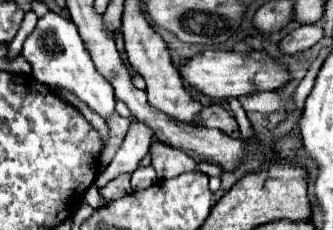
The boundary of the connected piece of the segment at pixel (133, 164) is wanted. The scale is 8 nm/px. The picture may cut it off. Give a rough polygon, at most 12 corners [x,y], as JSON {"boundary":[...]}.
{"boundary":[[133,120],[113,162],[98,174],[100,189],[135,172],[153,132]]}

